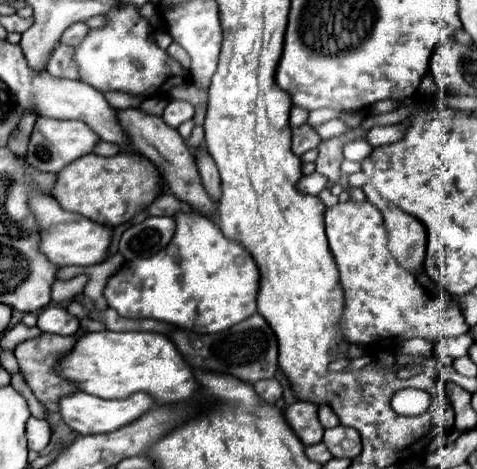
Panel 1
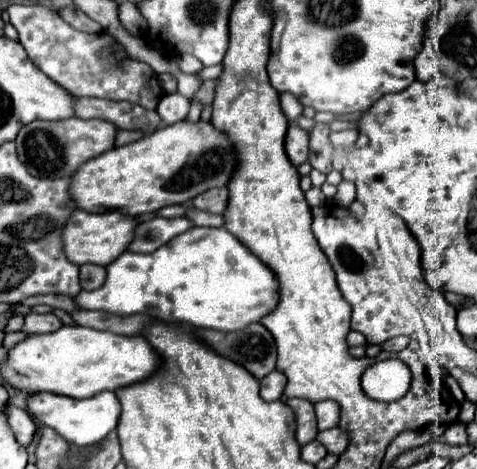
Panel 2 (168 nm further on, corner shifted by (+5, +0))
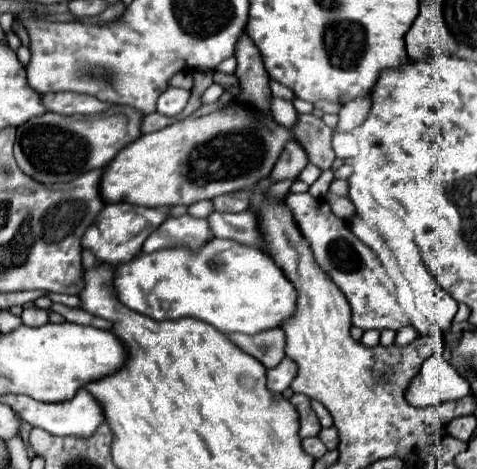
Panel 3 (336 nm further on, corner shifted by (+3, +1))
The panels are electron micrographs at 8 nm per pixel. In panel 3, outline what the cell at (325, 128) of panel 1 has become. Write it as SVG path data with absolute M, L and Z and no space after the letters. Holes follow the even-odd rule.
M272 97L270 109L272 109L272 117L274 117L282 127L286 127L286 129L292 131L292 127L296 125L296 119L298 119L298 111L294 109L294 105L292 105L290 101Z

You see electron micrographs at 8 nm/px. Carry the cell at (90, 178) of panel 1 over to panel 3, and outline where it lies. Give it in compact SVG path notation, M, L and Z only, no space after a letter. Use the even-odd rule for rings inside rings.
M232 103L228 107L204 105L182 121L176 121L160 131L140 135L134 143L126 145L118 155L102 169L100 197L104 203L130 203L140 207L172 207L172 205L192 205L202 199L212 199L238 189L250 189L260 179L268 177L280 151L290 139L290 131L276 123L276 131L266 127L254 111Z

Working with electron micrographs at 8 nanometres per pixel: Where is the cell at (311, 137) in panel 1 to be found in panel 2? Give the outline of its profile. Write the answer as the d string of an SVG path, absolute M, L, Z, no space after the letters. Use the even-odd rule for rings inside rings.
M290 126L286 132L286 156L294 166L300 166L304 162L308 162L308 132L298 128L298 126Z

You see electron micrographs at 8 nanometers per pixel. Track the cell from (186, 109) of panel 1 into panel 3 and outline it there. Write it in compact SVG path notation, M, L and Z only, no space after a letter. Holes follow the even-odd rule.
M168 87L158 97L158 113L166 115L166 117L176 117L176 115L180 115L180 111L184 111L188 99L190 99L190 91Z

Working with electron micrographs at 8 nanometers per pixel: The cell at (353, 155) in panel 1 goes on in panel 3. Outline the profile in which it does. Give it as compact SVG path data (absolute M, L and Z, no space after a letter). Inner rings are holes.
M364 97L364 99L354 99L354 101L348 101L342 105L340 109L340 121L336 125L334 131L338 133L348 133L348 131L354 131L358 125L364 123L366 115L370 111L370 97Z

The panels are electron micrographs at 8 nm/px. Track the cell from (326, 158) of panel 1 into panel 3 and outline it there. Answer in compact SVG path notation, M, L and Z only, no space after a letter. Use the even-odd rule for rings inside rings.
M300 115L294 127L294 139L304 147L312 165L320 169L330 169L336 155L330 145L332 129L314 115Z

